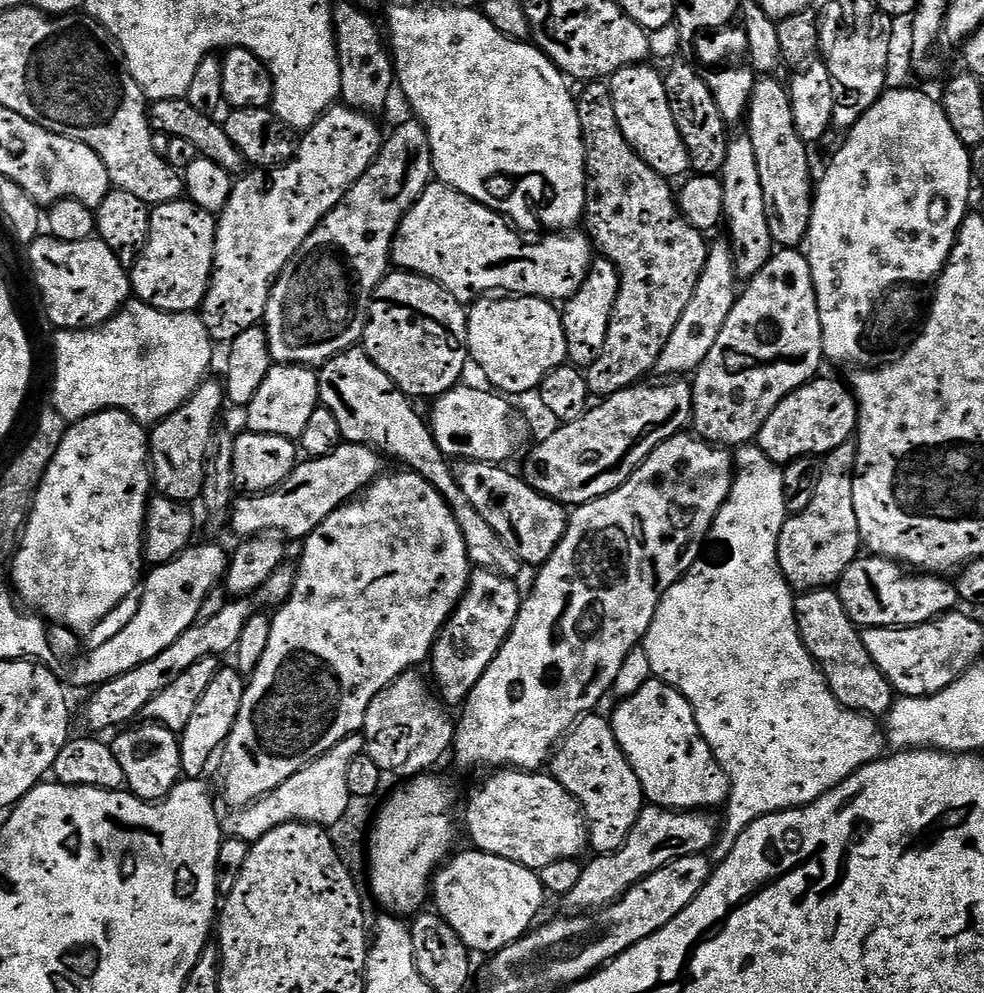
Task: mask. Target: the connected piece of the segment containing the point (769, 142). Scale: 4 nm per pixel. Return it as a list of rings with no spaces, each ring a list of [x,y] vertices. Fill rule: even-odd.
[[[772,74],[757,79],[749,95],[746,113],[746,134],[754,142],[754,155],[758,161],[758,178],[762,178],[762,198],[766,198],[766,222],[770,222],[773,245],[781,249],[799,249],[808,239],[808,227],[812,217],[812,198],[814,195],[814,176],[812,180],[812,160],[808,157],[809,145],[798,134],[794,122],[792,97],[789,89],[776,81]]]

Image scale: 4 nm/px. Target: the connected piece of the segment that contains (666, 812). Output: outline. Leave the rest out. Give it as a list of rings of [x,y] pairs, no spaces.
[[[645,806],[618,852],[593,855],[593,860],[583,865],[578,886],[562,897],[562,904],[568,907],[565,909],[584,914],[589,910],[606,908],[626,895],[634,885],[654,874],[654,870],[683,856],[707,853],[715,845],[718,835],[718,820],[712,816],[715,815],[704,810],[677,812],[671,808]]]

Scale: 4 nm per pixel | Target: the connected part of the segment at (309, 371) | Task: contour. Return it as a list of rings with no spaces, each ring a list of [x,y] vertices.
[[[273,363],[262,386],[258,386],[258,394],[254,394],[254,398],[248,403],[247,431],[299,438],[302,430],[306,430],[306,421],[310,419],[310,414],[314,414],[319,404],[320,377],[311,367]]]

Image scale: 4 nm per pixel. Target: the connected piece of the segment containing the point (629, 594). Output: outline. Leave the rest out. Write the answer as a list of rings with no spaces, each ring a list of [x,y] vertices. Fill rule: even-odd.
[[[681,434],[671,436],[666,442],[662,442],[642,463],[634,470],[634,474],[618,490],[606,494],[597,500],[591,500],[585,504],[573,507],[568,517],[568,529],[558,542],[558,550],[550,554],[545,564],[539,565],[536,581],[532,584],[532,593],[523,597],[520,613],[514,622],[512,632],[504,640],[504,644],[496,651],[494,662],[478,678],[474,690],[465,698],[460,720],[455,721],[456,738],[454,741],[454,756],[464,768],[488,768],[487,770],[540,770],[549,763],[554,749],[560,741],[568,735],[570,729],[581,716],[589,715],[592,708],[605,695],[611,693],[614,678],[618,678],[618,670],[622,670],[622,662],[630,650],[634,650],[643,641],[644,636],[650,630],[650,622],[654,622],[654,610],[658,610],[658,602],[674,586],[674,582],[682,579],[694,566],[694,562],[700,559],[708,544],[708,532],[712,528],[714,518],[726,502],[726,498],[732,489],[732,477],[734,475],[734,456],[727,447],[709,444],[707,440],[700,439],[695,434]]]

